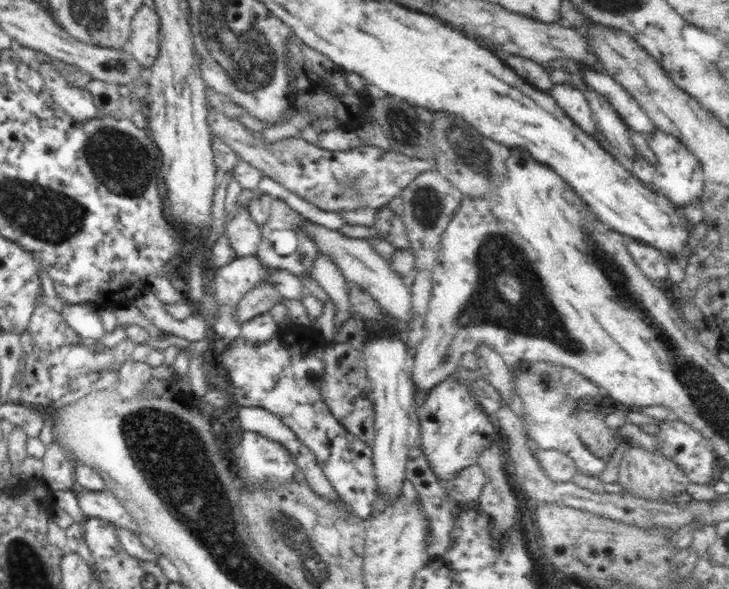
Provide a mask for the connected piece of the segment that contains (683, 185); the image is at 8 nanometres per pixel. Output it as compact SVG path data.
M655 127L654 132L646 137L643 145L650 152L658 167L658 172L662 176L652 182L656 191L662 191L678 208L684 208L692 201L702 198L705 187L702 165L686 145L682 144L674 135L670 135L658 127Z

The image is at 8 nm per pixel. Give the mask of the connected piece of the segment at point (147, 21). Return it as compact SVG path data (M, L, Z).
M149 2L144 3L131 18L130 54L143 69L154 64L160 46L159 18Z

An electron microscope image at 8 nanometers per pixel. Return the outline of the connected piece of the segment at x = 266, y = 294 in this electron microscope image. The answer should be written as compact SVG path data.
M267 282L258 284L256 288L250 289L245 295L236 307L240 326L260 314L269 313L277 303L282 302L281 294L276 291L273 284L267 284Z

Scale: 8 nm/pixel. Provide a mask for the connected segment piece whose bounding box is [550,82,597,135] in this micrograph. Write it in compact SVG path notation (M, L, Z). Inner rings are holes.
M568 83L555 84L552 86L552 96L558 106L578 125L582 131L597 135L592 111L588 105L588 99L584 97L582 88L576 88Z

